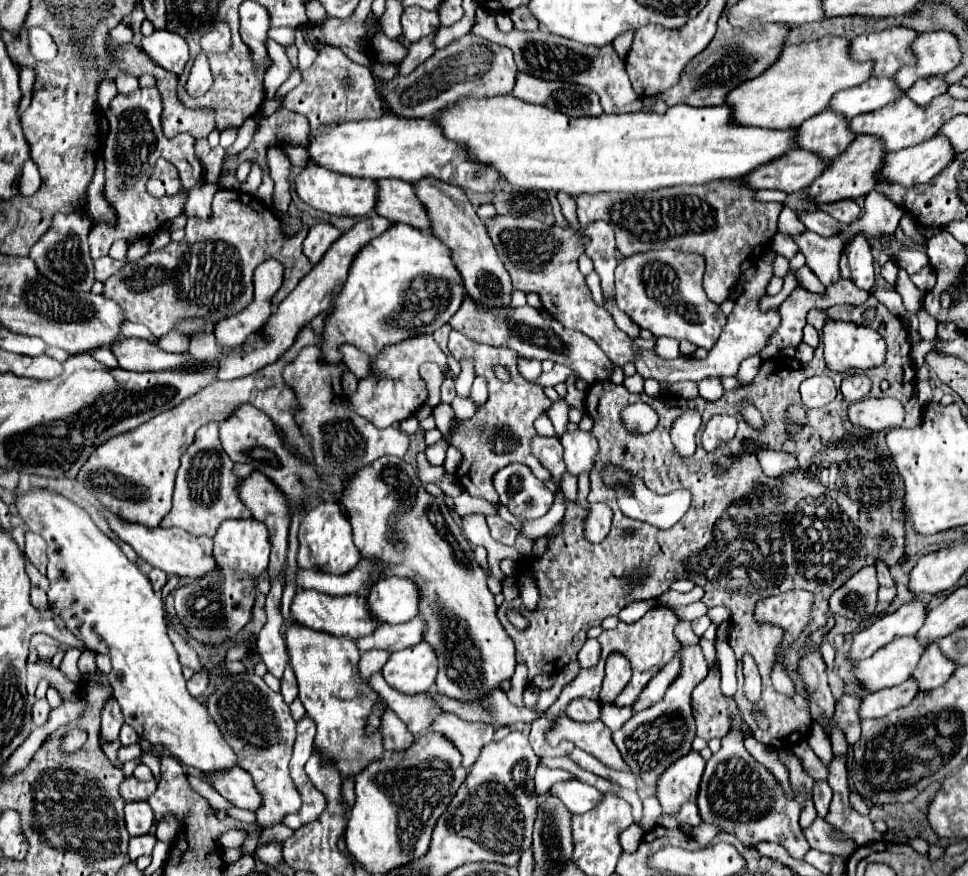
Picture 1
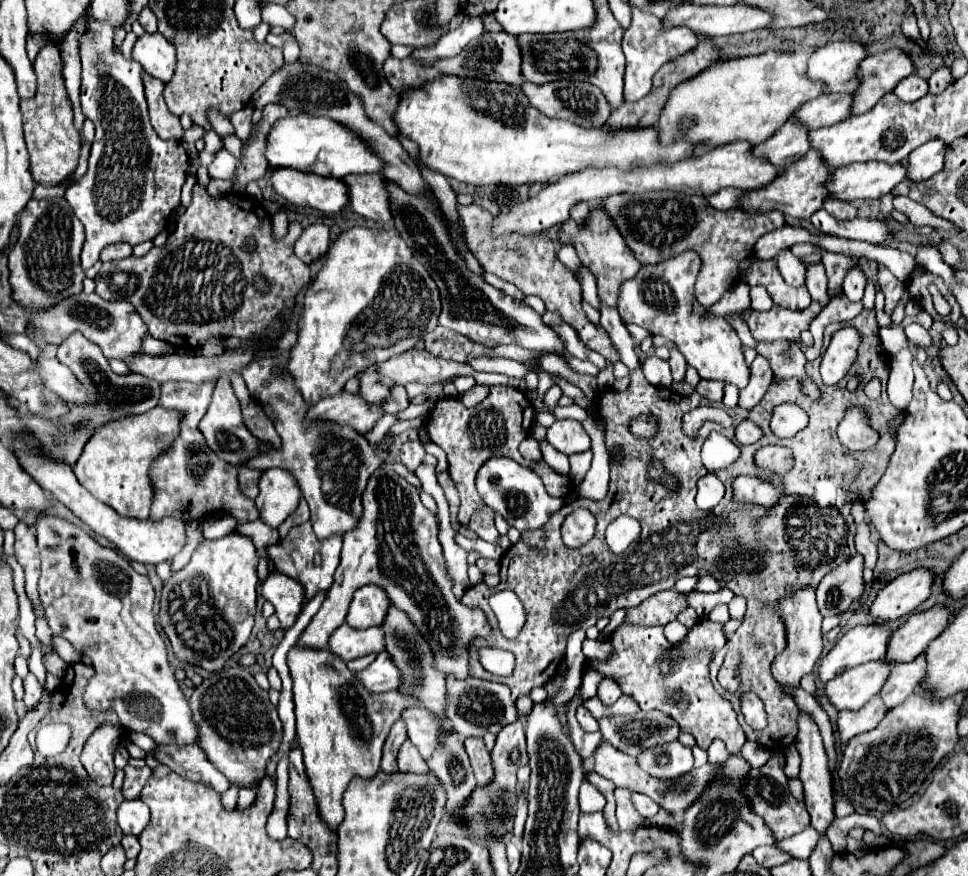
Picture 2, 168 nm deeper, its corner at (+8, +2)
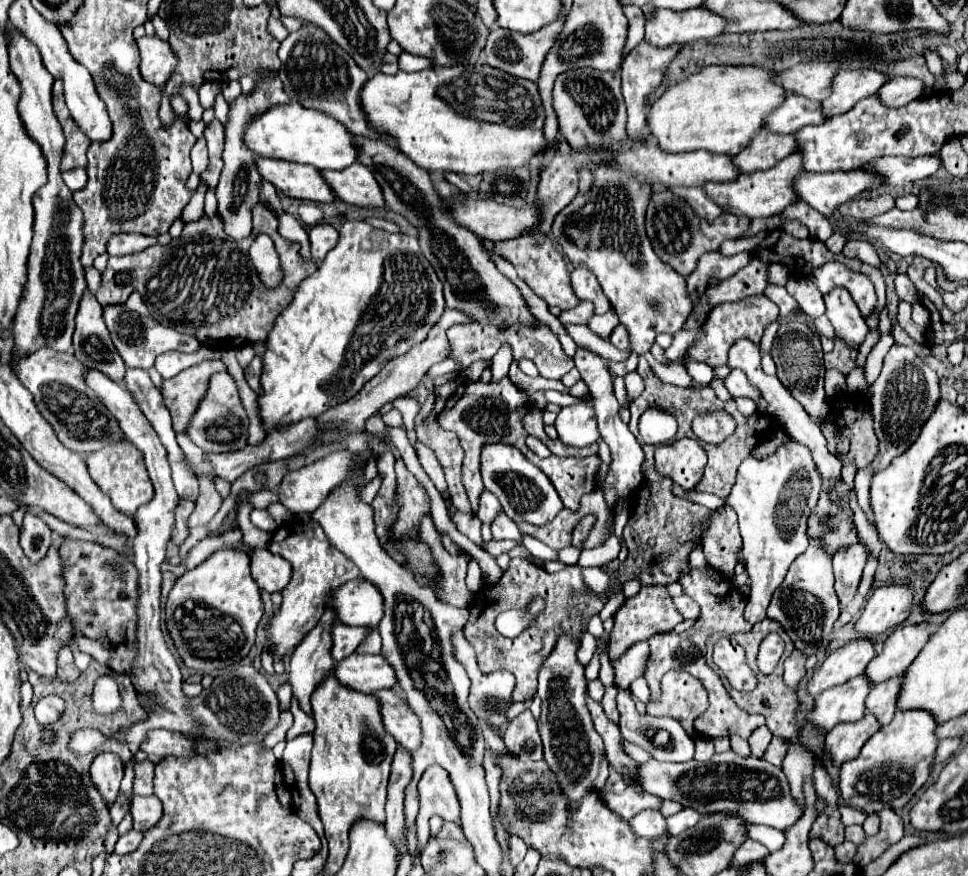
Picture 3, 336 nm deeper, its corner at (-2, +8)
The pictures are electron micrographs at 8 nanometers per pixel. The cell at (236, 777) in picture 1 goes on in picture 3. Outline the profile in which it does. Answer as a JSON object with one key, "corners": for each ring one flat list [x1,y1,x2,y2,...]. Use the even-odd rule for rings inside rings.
{"corners":[[157,729,147,733,139,749,147,753,149,759,161,759,167,755,193,755,193,741,181,733]]}

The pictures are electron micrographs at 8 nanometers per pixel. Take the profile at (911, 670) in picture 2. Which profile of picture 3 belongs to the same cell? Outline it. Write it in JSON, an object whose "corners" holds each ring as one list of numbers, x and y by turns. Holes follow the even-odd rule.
{"corners":[[903,677,885,681,885,683,877,683,871,687,867,695,865,711,873,713,881,725,891,723,895,715,895,703,897,703,897,693,899,693,901,683,903,683]]}

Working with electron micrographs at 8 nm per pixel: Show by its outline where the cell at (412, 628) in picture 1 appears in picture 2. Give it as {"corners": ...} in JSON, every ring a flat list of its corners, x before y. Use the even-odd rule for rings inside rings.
{"corners":[[347,623,337,627,329,639,329,651,339,655,343,661,351,661,369,653,385,651,383,627,351,629]]}

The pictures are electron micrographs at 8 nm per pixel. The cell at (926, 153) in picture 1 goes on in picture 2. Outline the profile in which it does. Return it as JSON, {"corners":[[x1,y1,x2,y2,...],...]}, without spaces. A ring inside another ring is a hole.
{"corners":[[865,161,835,169,827,185,831,197,855,201,855,199,879,199,905,179,907,179,905,161,899,161,895,165,885,161]]}

